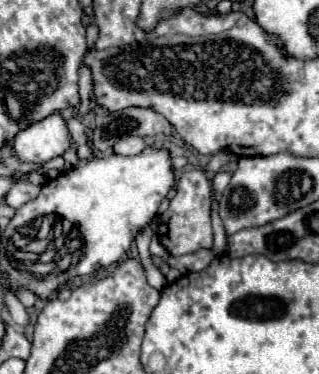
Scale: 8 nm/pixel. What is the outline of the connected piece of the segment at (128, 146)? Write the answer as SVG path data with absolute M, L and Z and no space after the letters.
M127 136L119 144L113 146L113 150L123 156L135 156L135 154L143 152L143 148L147 148L147 142L141 136Z

